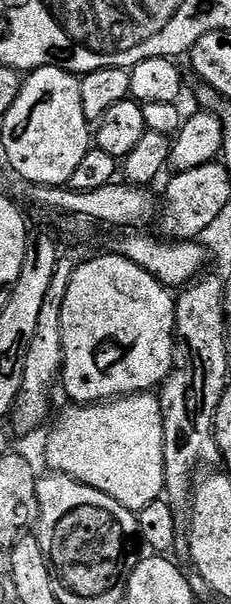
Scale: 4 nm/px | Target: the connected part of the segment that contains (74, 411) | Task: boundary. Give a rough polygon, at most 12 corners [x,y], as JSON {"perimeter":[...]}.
{"perimeter":[[157,393],[74,404],[46,446],[135,512],[163,497]]}

